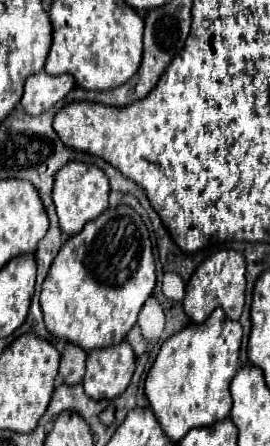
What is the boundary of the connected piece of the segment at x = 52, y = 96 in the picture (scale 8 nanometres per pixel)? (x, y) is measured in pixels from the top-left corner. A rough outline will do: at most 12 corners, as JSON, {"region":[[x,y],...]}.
{"region":[[42,70],[26,80],[20,104],[38,116],[72,88],[70,74]]}

